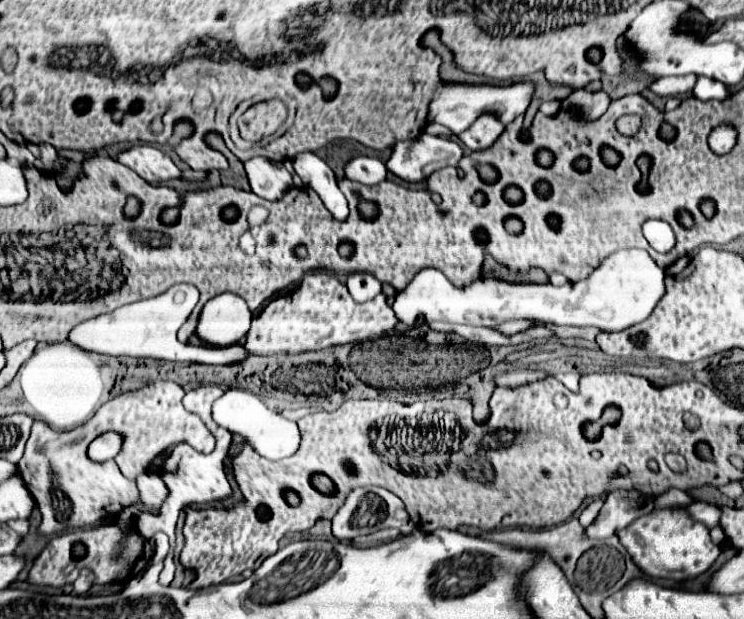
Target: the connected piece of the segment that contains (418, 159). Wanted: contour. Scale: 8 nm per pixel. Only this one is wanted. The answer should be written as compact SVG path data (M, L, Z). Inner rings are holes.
M423 133L413 143L397 143L387 161L387 169L403 181L423 181L441 167L457 165L461 157L463 149L459 143Z

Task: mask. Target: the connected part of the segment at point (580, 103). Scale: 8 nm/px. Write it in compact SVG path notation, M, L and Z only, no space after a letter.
M579 89L579 91L571 93L571 95L561 103L561 107L563 107L563 109L581 111L585 119L593 121L593 119L601 117L601 115L607 111L609 103L611 103L611 99L609 99L609 95L607 95L605 91L591 93L591 91L581 91L581 89Z

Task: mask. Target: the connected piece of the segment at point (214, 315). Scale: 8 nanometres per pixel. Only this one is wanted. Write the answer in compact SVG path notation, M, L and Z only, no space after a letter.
M221 293L205 303L197 335L215 347L227 347L243 341L249 331L249 323L251 311L247 309L247 303L239 295Z

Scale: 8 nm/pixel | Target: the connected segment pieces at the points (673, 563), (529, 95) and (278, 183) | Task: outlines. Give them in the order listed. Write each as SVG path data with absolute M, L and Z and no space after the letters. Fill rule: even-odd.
M683 505L653 509L617 535L621 545L629 551L633 563L651 577L667 577L677 581L699 577L715 563L721 553L721 549L711 543L709 529L703 523L693 521L687 507Z
M439 81L437 93L429 103L427 123L439 123L449 127L455 135L463 133L473 125L473 121L483 113L495 113L503 125L509 125L517 115L523 115L533 99L535 83L521 81L513 85L489 85L489 83L455 83L455 81Z
M253 157L245 163L245 171L251 183L251 191L267 201L277 201L291 187L289 171L265 157Z

